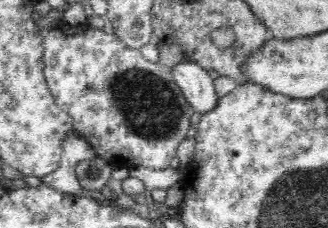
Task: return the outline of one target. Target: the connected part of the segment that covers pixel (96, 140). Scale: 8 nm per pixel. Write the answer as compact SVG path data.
M64 20L43 39L45 79L56 104L67 112L75 132L86 138L95 155L108 161L114 169L138 166L161 170L169 168L181 141L187 138L192 105L176 84L171 69L148 61L138 48L130 48L116 33L90 27L87 22L69 25Z

